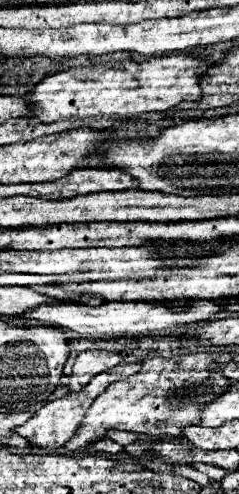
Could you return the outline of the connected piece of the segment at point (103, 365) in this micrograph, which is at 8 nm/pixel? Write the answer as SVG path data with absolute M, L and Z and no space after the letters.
M82 351L76 357L74 363L74 371L70 375L70 383L68 383L68 391L70 393L78 393L84 389L84 385L98 373L102 371L110 371L112 367L116 367L118 363L122 363L122 357L110 351Z

